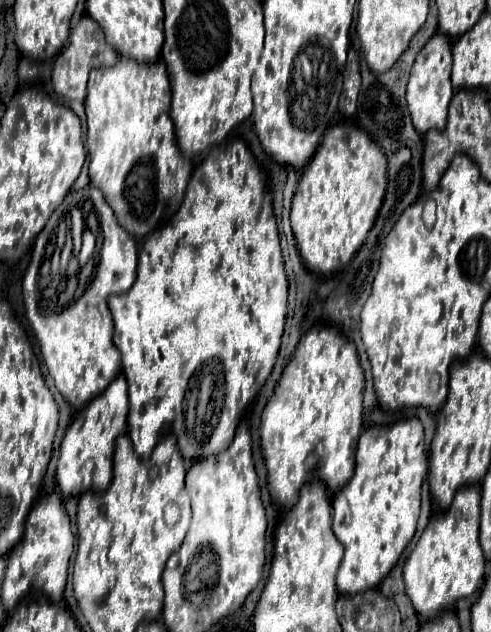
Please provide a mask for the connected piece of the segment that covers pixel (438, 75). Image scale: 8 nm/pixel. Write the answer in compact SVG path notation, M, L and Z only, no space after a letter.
M437 32L417 54L415 64L411 68L411 76L409 76L409 86L407 86L407 104L409 104L411 120L417 132L425 134L429 128L445 128L445 116L447 116L451 98L453 98L451 42L445 34Z

